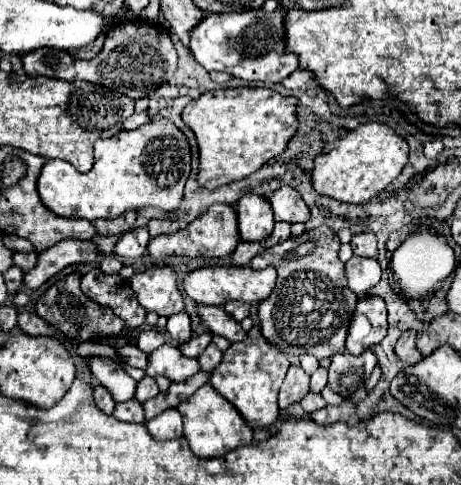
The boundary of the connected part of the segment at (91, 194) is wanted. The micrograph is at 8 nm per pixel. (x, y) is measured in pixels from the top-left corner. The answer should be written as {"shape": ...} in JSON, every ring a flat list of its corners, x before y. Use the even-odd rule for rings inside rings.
{"shape":[[155,118,151,122,147,122,145,126,137,128,137,130,121,130,117,132,115,136,107,138,107,140,97,140,95,142,95,166,87,172,87,174,81,174,77,172,69,162,63,162,63,160,47,160,47,164,43,166,41,170,41,176,37,180,37,190,39,190,39,196,43,200,43,204,55,212,57,216,65,216,65,218,85,218,85,220,95,220,95,218,115,218,119,214,123,214,125,210,139,210,139,208,145,208,145,206,157,206,161,210,167,210,167,212,173,212,179,208,181,200,183,200,183,188,185,188,185,182,191,174,191,146,189,146,189,140,187,136,167,118]]}

